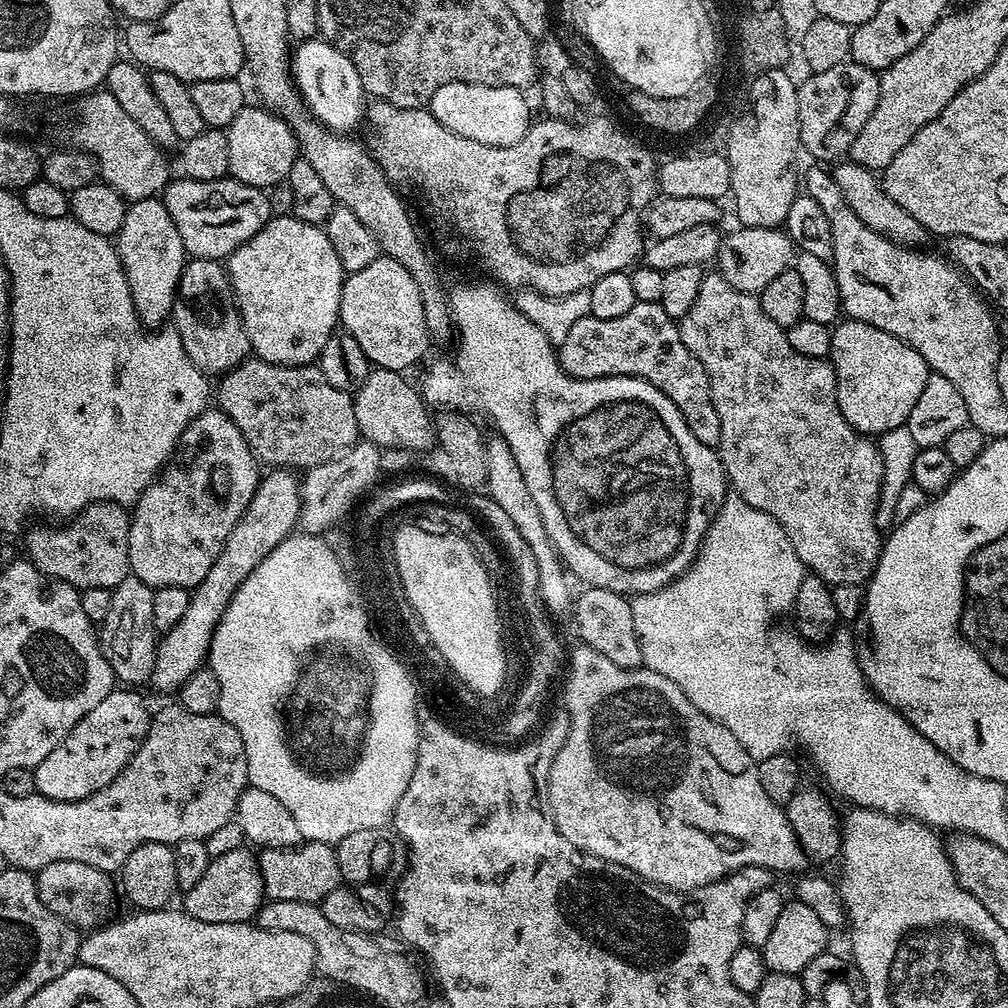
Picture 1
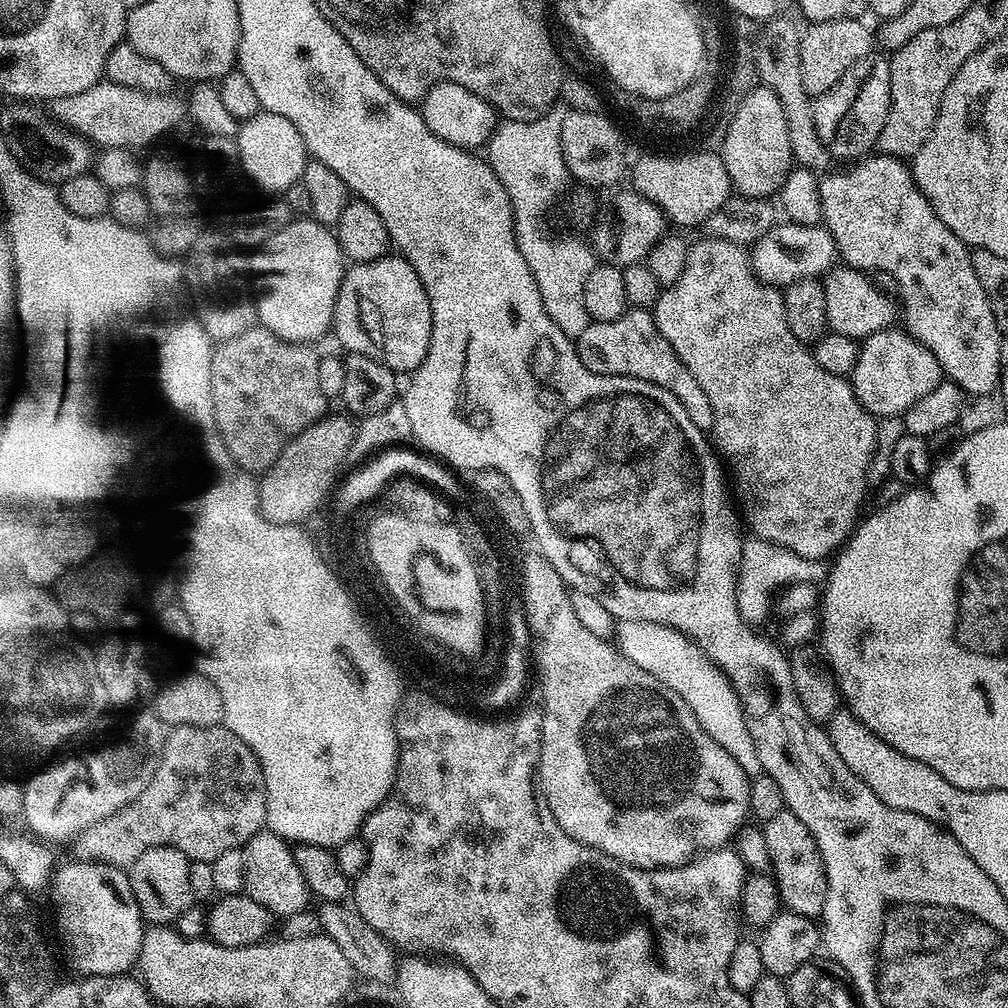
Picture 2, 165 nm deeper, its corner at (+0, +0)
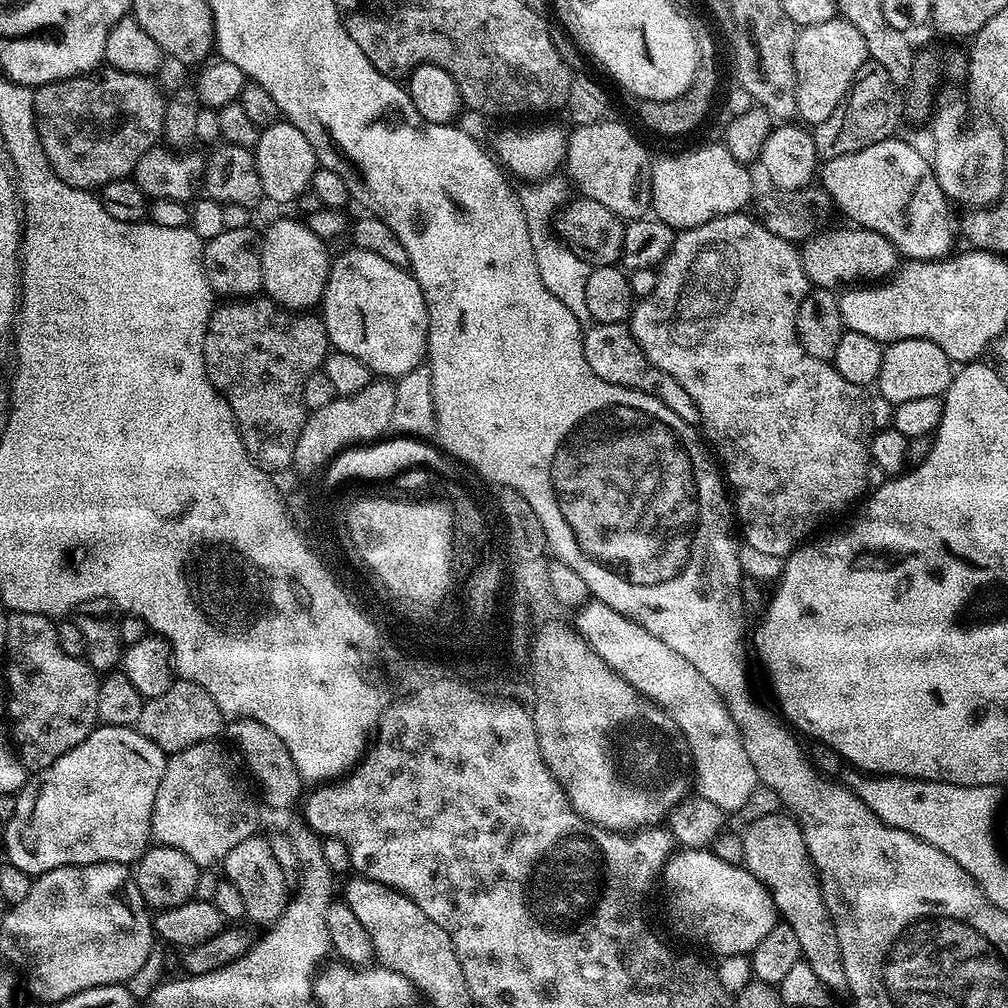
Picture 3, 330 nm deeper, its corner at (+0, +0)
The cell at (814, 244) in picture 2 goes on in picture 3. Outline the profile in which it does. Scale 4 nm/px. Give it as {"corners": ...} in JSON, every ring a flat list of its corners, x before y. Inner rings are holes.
{"corners":[[829,227,803,241,804,272,815,287,835,289,836,284,852,286,857,282,880,282,896,271,898,253,887,238,877,232,871,232,868,228,847,227]]}

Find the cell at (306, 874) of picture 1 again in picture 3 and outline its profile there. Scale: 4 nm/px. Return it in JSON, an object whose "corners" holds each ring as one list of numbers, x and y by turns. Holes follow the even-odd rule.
{"corners":[[257,834,246,838,246,842,238,842,222,862,223,875,231,884,238,886,238,894,242,894,242,902,246,902,245,917,256,926,268,926,279,920,290,899,290,886,278,858,274,856,272,841,268,838,263,840,262,836]]}

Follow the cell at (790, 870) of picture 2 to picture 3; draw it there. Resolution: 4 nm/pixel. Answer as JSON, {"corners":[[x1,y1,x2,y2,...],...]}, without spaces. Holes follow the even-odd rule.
{"corners":[[776,811,749,823,742,832,745,844,743,867,748,869,772,896,779,919,794,930,803,963,818,974,818,978,833,993,848,992,846,970,842,966,836,924,828,913,824,895,820,892,820,877,806,846,799,823,791,815]]}

